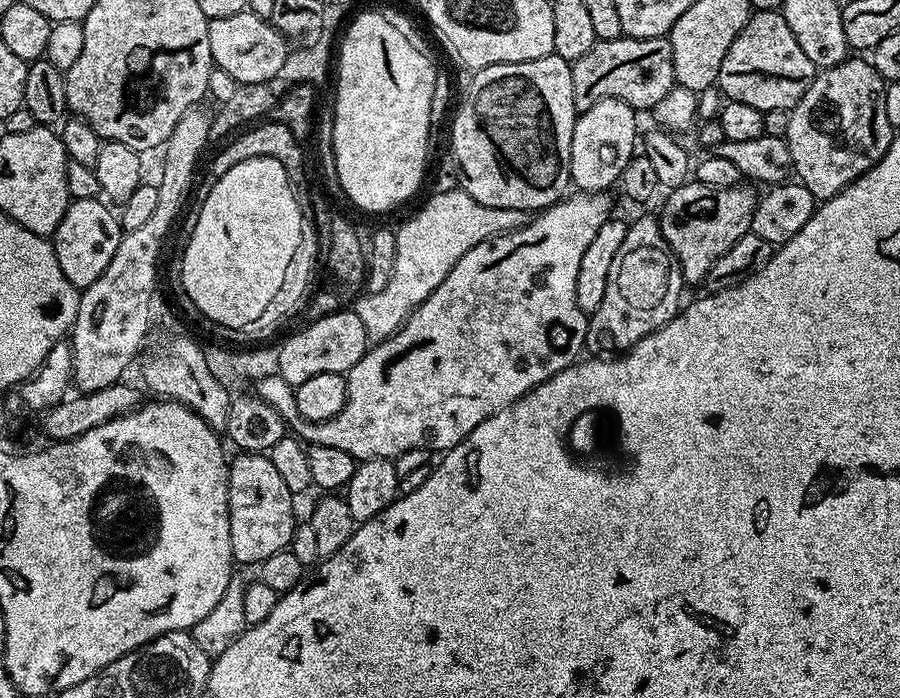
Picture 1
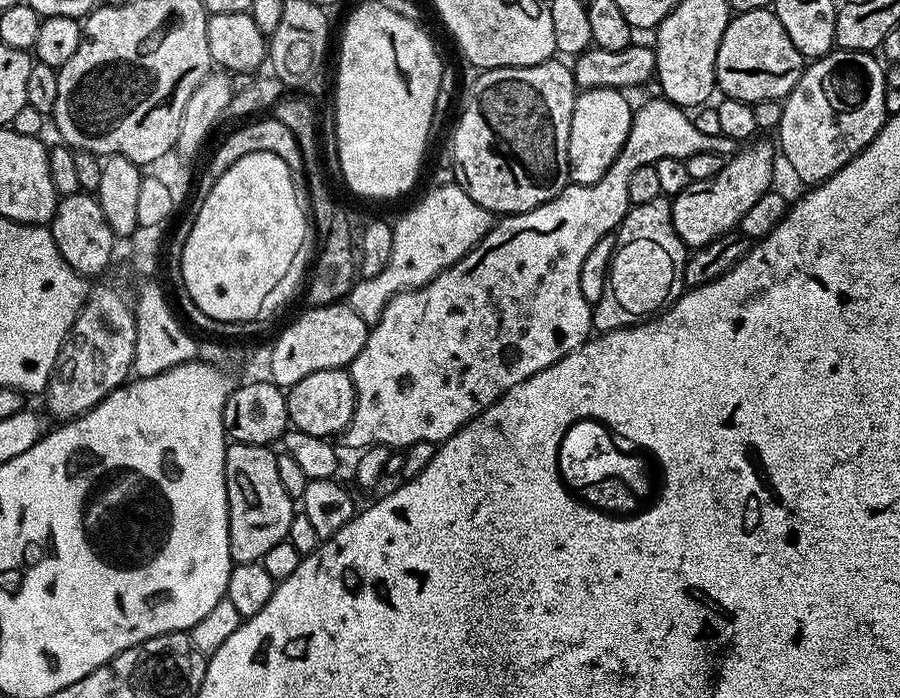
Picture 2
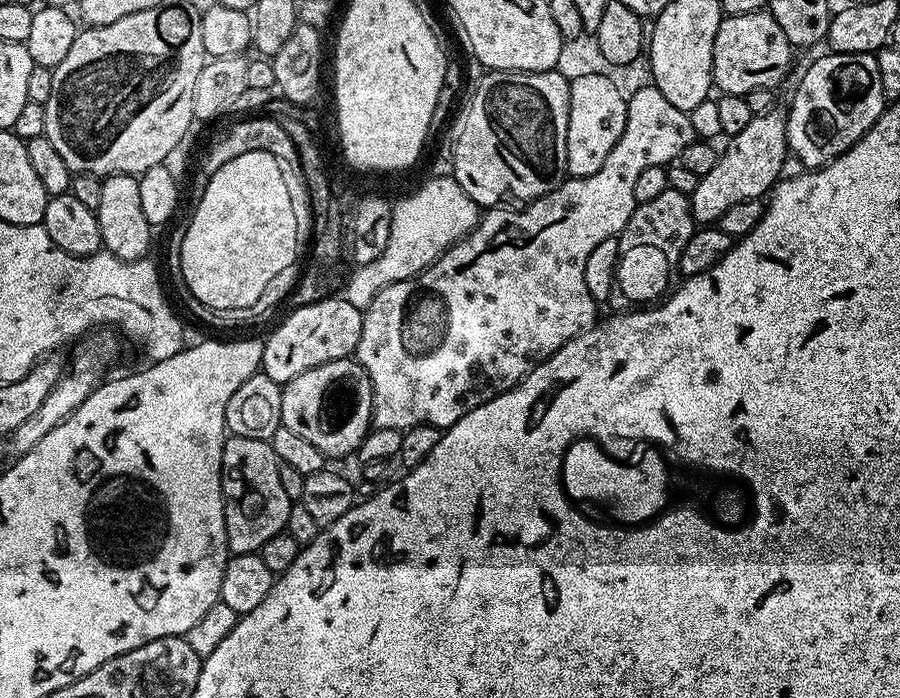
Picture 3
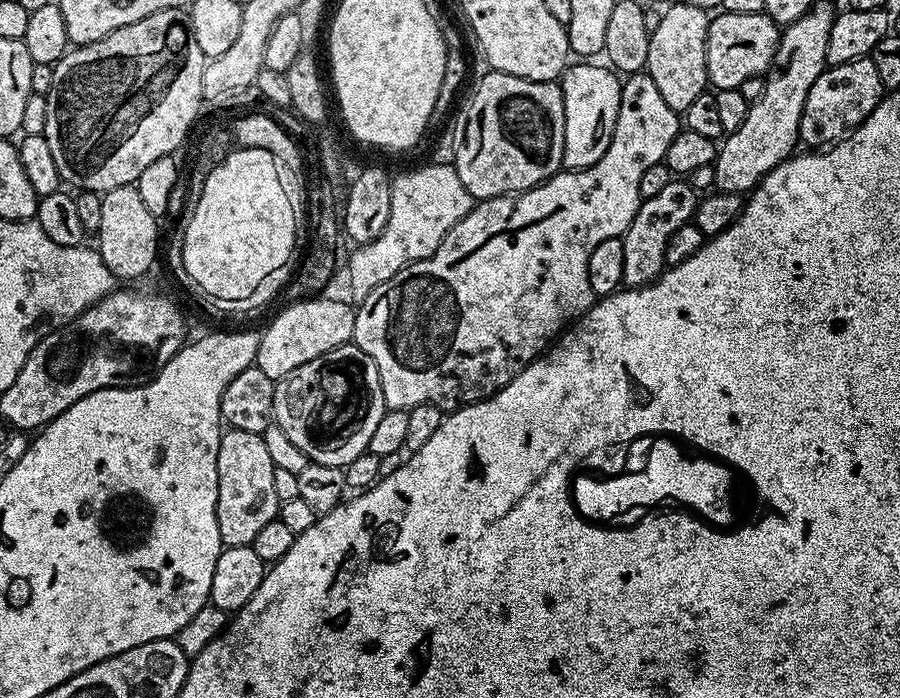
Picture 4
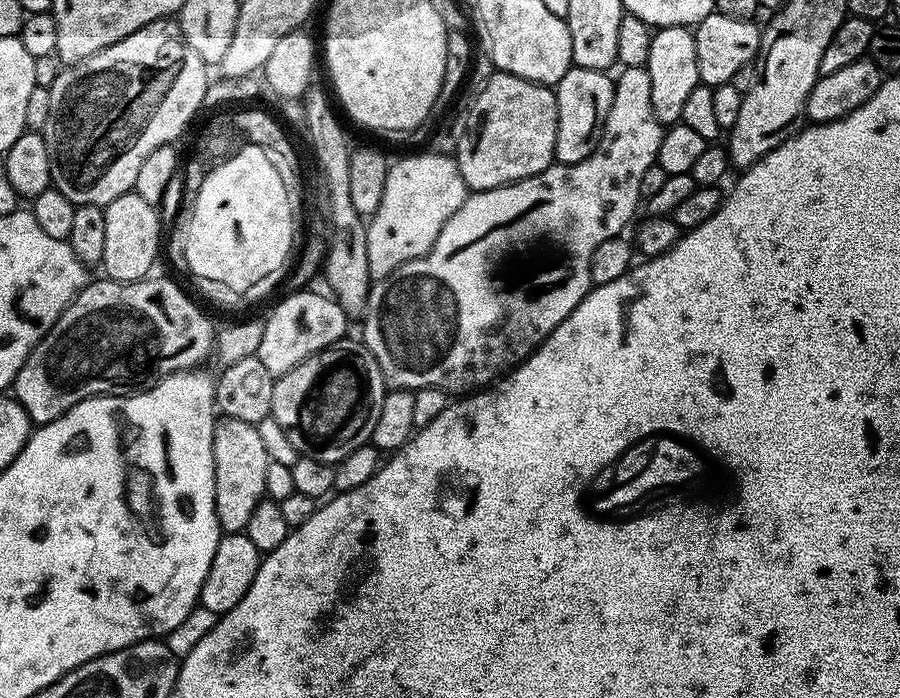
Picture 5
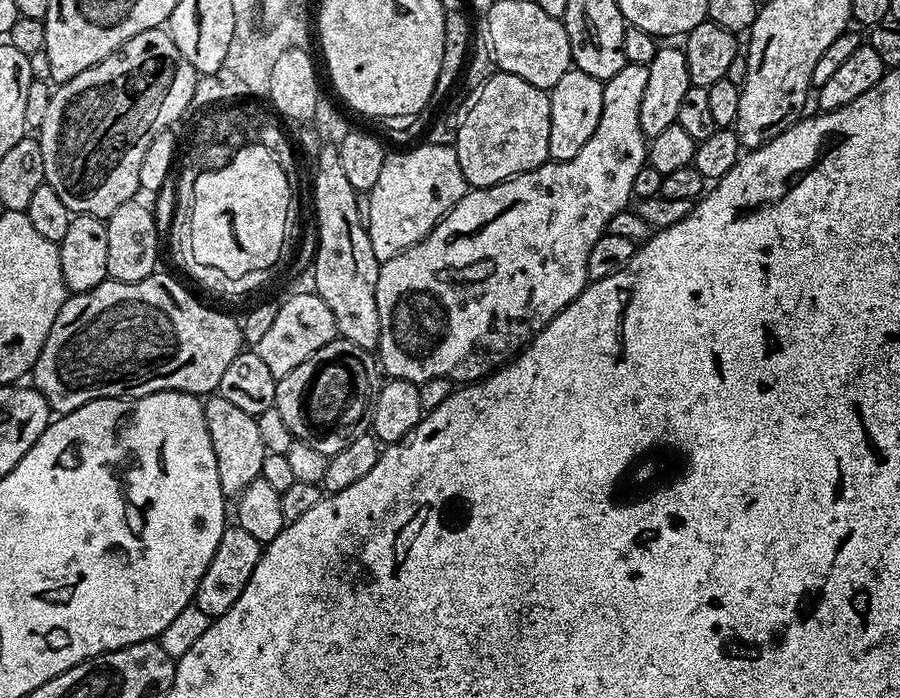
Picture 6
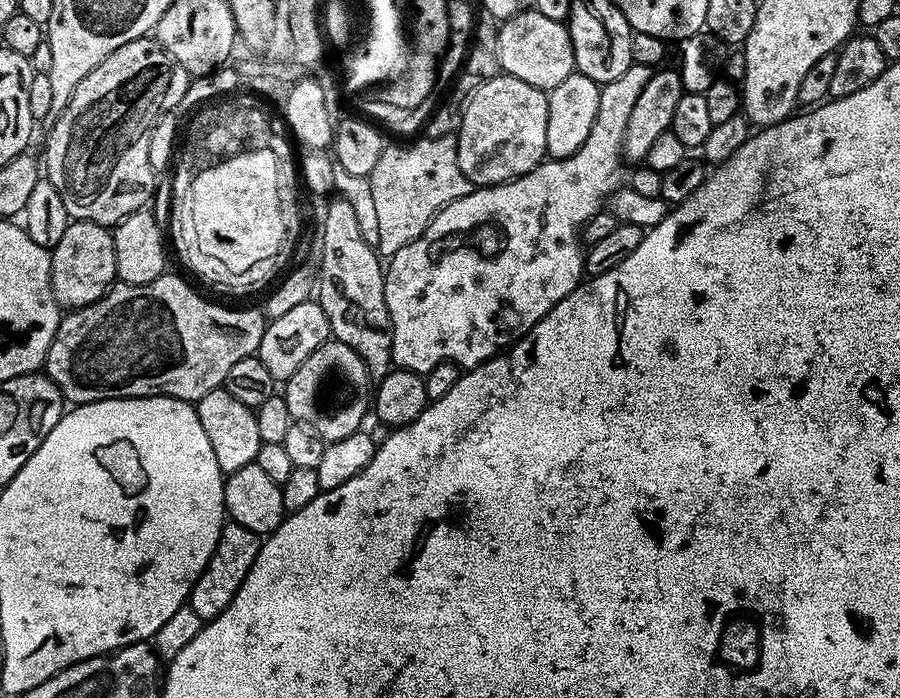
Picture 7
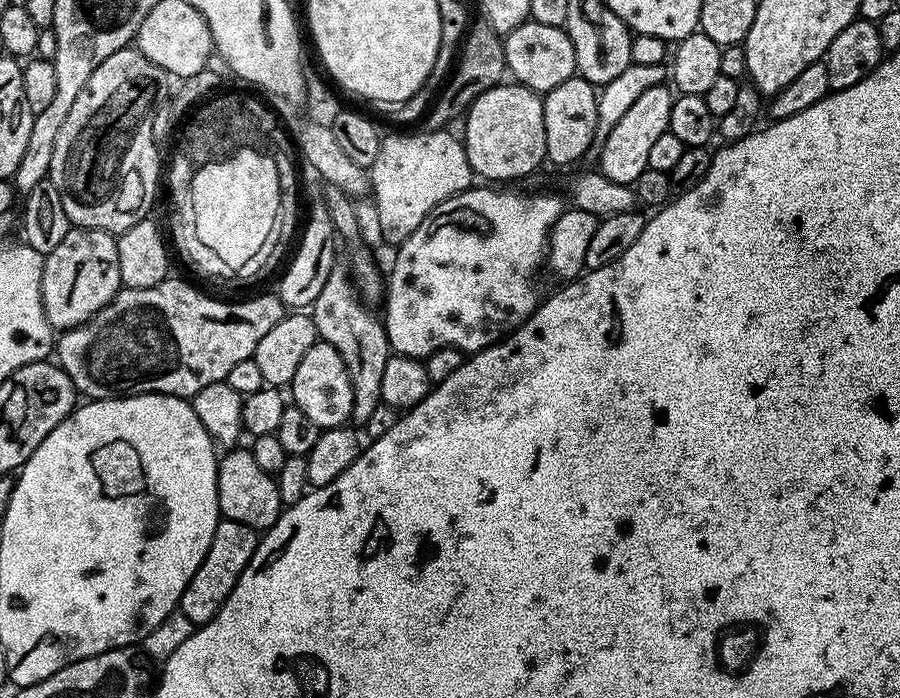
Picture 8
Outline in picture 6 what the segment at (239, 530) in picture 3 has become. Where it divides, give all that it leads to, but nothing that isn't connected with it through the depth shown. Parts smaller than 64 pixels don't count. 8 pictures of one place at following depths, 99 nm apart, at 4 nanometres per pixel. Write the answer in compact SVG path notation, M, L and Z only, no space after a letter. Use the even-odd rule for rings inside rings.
M219 394L209 395L203 406L206 430L210 430L210 446L214 446L214 458L218 462L218 482L222 482L225 497L239 497L250 482L260 479L265 451L262 434L258 434L258 422L256 417Z

